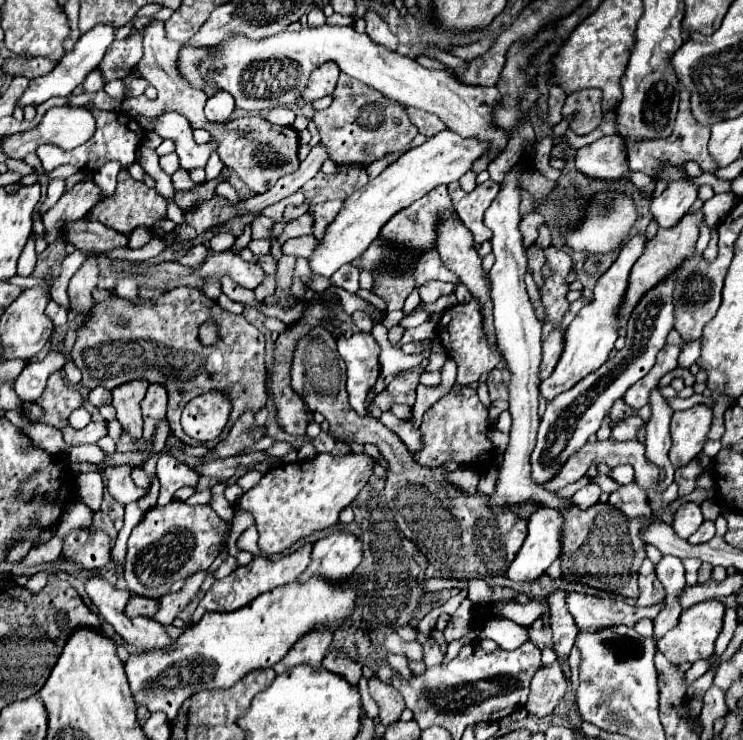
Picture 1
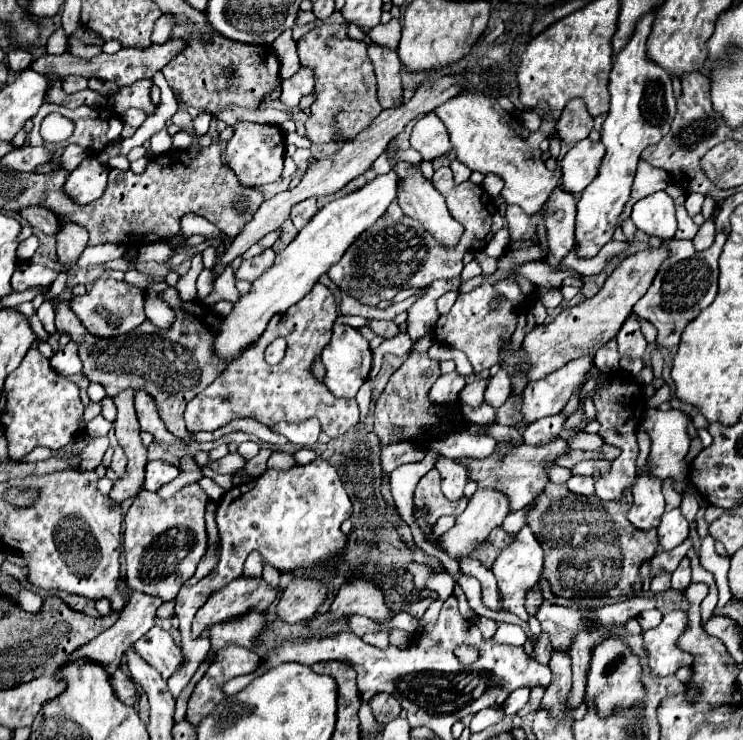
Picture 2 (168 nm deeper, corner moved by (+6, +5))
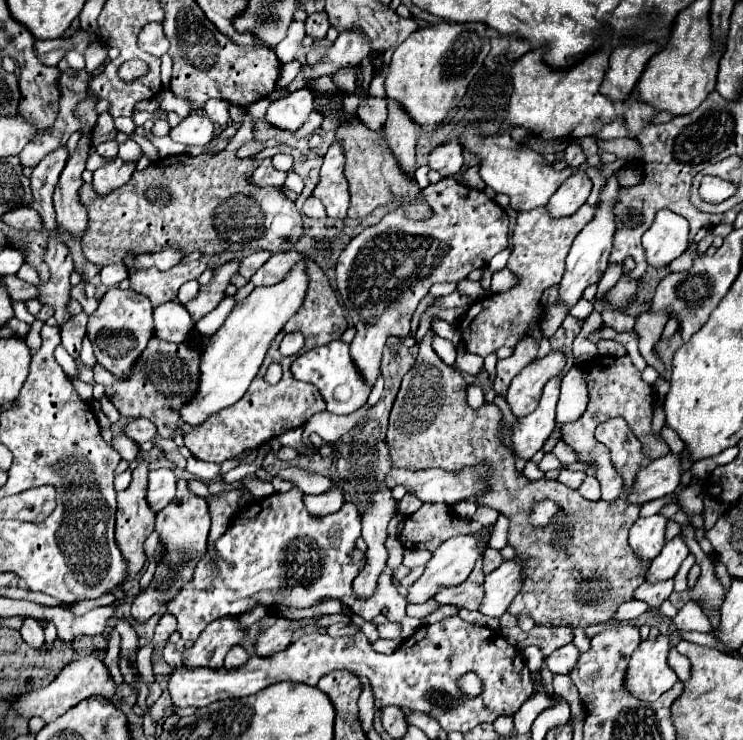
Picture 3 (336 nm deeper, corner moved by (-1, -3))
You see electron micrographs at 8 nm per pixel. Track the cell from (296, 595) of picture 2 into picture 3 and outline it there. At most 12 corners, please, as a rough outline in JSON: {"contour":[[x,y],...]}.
{"contour":[[277,619],[261,631],[255,641],[255,655],[269,657],[291,645],[299,627],[293,619]]}

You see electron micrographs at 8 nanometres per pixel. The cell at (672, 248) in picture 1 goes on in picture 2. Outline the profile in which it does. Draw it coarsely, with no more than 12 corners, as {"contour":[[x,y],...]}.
{"contour":[[670,255],[624,257],[604,287],[524,337],[530,381],[616,337]]}

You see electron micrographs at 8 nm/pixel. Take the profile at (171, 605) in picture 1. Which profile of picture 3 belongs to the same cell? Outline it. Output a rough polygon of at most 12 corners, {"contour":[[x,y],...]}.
{"contour":[[83,657],[23,695],[21,717],[55,721],[89,697],[113,697],[103,661]]}

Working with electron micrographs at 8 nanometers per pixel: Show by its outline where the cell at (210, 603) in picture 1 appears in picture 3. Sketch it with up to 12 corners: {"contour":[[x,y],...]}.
{"contour":[[235,617],[213,621],[193,647],[183,667],[223,667],[231,645],[243,639]]}

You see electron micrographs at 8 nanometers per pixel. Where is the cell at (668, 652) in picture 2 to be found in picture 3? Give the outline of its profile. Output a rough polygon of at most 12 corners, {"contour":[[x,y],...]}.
{"contour":[[669,635],[641,641],[623,689],[657,701],[679,681],[667,663]]}

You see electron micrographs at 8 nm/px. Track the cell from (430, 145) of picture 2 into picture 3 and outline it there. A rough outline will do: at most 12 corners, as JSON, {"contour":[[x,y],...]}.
{"contour":[[459,143],[433,149],[429,167],[443,177],[463,181],[463,149]]}

